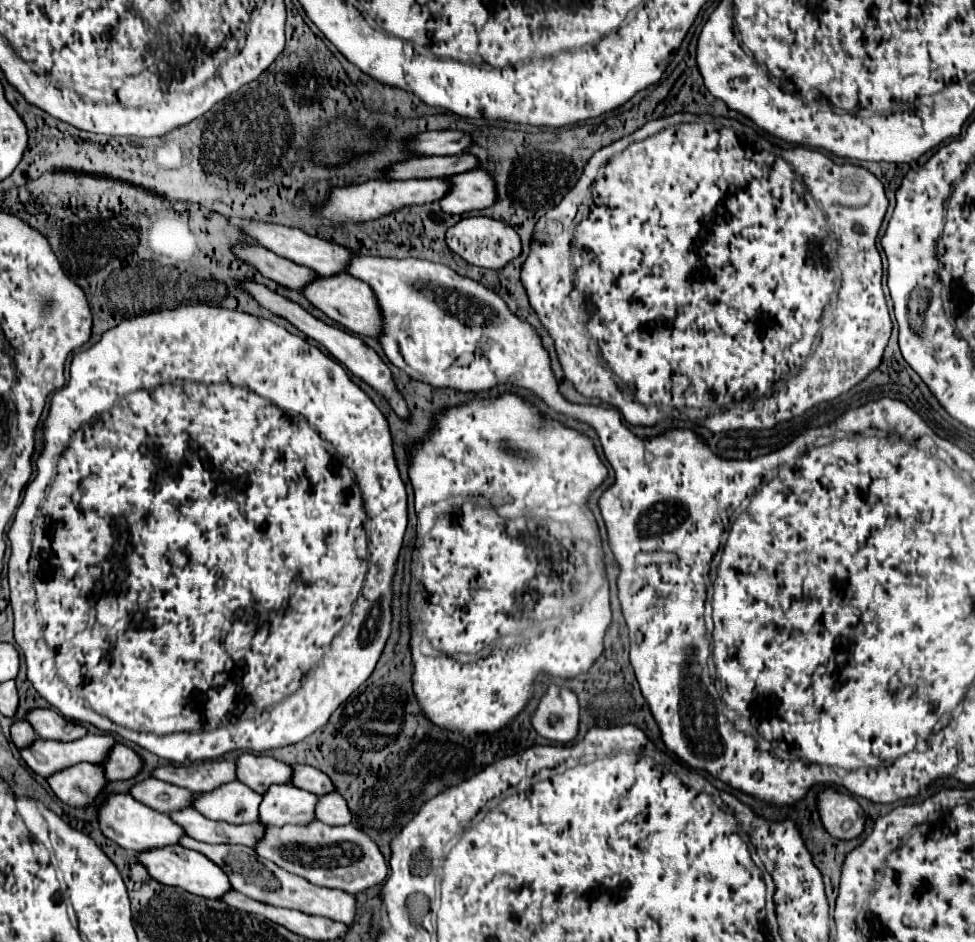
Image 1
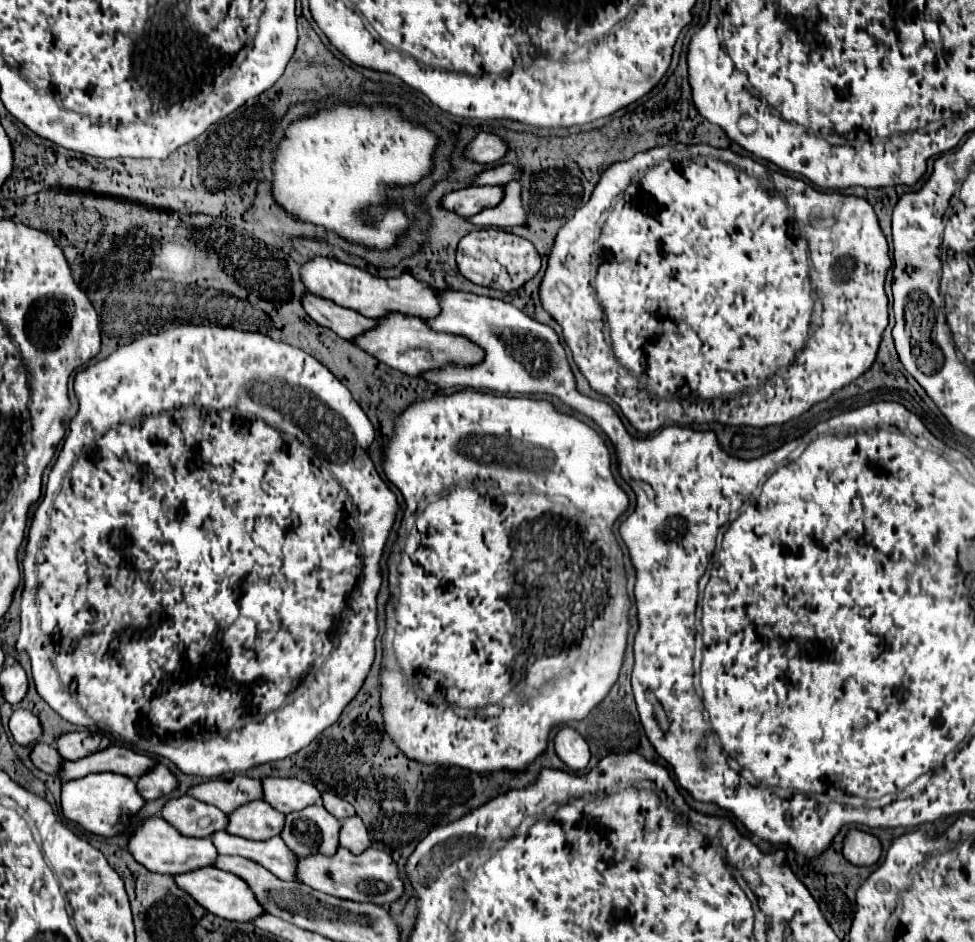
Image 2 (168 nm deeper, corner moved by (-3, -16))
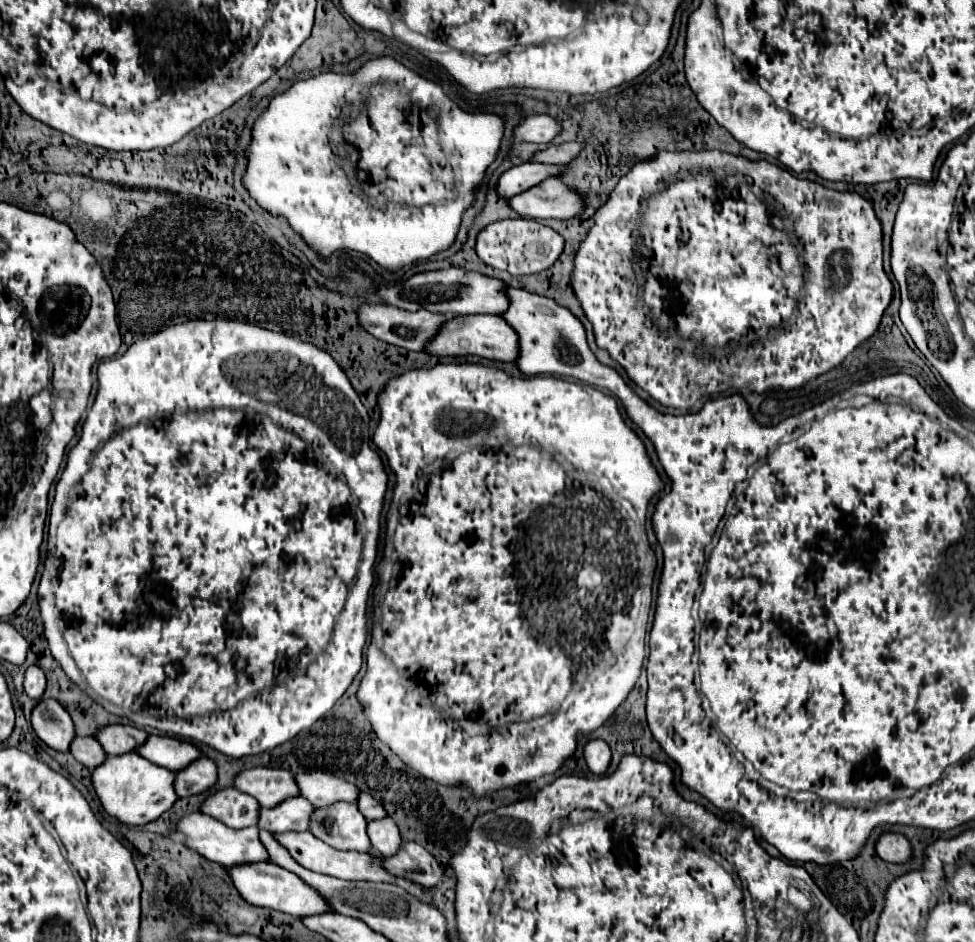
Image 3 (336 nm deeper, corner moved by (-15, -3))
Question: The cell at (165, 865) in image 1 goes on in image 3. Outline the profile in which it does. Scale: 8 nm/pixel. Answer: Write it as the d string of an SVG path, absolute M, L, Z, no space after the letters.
M242 863L238 867L226 867L228 877L232 879L232 885L236 891L240 891L240 897L252 905L252 907L268 907L274 911L282 911L296 917L326 913L330 907L324 903L324 899L310 889L302 879L298 879L294 873L274 865L274 863Z

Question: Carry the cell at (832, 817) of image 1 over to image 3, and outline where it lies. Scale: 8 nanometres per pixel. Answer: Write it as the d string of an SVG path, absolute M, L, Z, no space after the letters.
M882 833L876 841L876 855L890 863L904 863L910 859L912 849L904 835L900 833Z

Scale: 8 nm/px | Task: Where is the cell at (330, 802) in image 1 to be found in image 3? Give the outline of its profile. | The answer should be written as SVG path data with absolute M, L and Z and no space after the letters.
M390 817L368 821L368 837L370 837L372 847L386 857L394 855L398 851L398 847L402 845L398 827Z

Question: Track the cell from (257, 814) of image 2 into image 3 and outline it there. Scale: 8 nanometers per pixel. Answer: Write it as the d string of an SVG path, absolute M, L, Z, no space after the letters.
M300 795L284 799L284 803L278 803L272 809L260 809L258 829L266 829L272 833L306 831L312 809L314 807Z

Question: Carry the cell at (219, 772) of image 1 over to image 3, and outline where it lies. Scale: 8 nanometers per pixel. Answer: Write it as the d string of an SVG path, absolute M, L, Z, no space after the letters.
M254 767L234 777L234 789L252 795L262 807L274 807L288 797L298 795L294 775L286 769Z

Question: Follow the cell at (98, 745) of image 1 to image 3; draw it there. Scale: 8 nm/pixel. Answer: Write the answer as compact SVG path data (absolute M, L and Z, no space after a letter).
M150 735L144 741L144 747L138 747L136 753L170 771L180 771L192 759L200 757L200 751L192 743L168 735Z

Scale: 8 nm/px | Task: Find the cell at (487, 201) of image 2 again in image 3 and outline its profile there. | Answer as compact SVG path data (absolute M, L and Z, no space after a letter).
M522 163L518 167L512 167L504 171L498 179L496 193L502 199L510 199L512 195L518 195L534 185L538 185L546 177L554 177L562 173L562 165L540 165L540 163Z

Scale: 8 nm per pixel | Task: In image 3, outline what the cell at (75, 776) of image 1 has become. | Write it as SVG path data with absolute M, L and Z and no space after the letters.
M138 753L128 755L108 755L100 767L92 769L92 787L104 807L104 811L118 819L124 825L146 825L154 819L158 819L164 811L172 807L172 803L178 799L172 789L174 773L156 767L154 763L146 761Z

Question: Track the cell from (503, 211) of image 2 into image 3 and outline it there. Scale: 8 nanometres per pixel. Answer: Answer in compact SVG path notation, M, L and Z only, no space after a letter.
M544 179L536 187L508 199L508 205L530 219L570 219L582 211L582 197L556 179Z

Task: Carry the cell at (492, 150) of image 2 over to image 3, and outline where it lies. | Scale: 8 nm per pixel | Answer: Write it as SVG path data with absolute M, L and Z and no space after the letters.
M528 115L514 127L514 137L528 143L550 143L560 131L560 125L550 115Z

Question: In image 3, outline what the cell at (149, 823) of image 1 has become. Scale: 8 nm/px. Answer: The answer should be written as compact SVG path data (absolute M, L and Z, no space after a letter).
M186 813L182 819L176 821L172 827L174 833L182 833L184 845L192 847L192 851L204 855L204 859L220 863L224 867L236 865L236 863L254 863L254 861L268 861L266 849L262 847L258 839L258 827L248 829L230 829L224 823L216 821L214 817L208 817L204 813Z

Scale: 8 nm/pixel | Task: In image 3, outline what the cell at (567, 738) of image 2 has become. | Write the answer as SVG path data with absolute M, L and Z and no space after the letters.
M590 739L590 741L586 741L584 743L584 759L586 759L586 763L588 763L588 767L590 767L592 773L602 775L608 769L610 759L612 759L608 743L602 741L602 739Z

